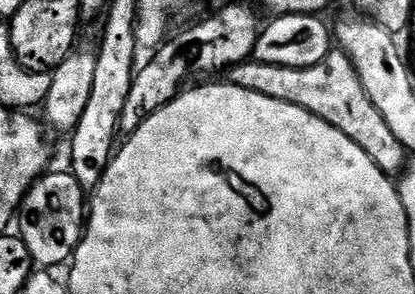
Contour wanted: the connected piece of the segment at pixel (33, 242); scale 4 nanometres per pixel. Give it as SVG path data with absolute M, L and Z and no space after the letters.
M44 182L33 183L32 190L24 196L18 212L18 235L26 249L30 249L33 264L44 269L56 269L52 267L59 263L67 264L76 253L76 247L86 230L86 207L76 200L78 191L75 186L59 187L56 183Z

